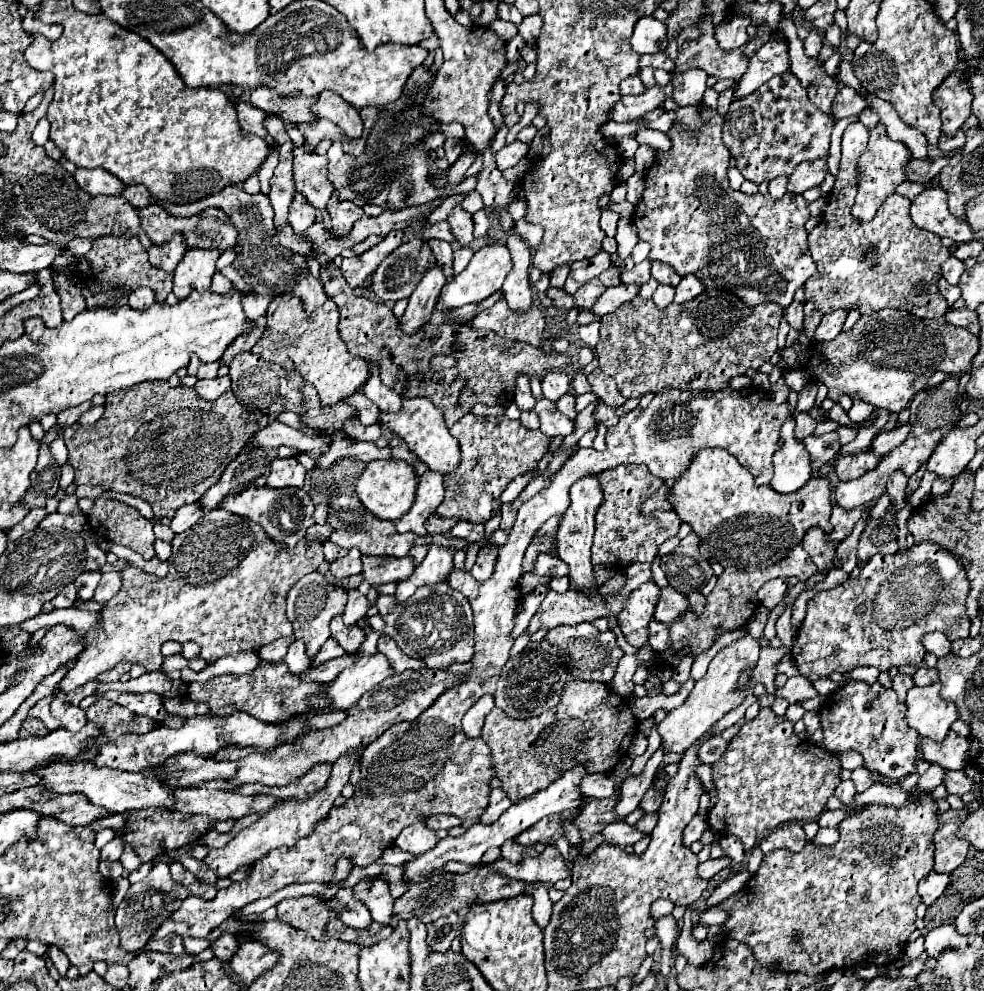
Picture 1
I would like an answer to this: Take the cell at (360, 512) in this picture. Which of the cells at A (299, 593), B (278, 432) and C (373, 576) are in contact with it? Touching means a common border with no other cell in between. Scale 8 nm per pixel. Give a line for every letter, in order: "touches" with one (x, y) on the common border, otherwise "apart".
A: apart
B: apart
C: touches (385, 555)

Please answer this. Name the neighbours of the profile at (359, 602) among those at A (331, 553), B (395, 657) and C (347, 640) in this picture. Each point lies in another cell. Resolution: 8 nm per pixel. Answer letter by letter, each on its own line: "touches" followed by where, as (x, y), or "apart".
A: apart
B: apart
C: touches (348, 624)

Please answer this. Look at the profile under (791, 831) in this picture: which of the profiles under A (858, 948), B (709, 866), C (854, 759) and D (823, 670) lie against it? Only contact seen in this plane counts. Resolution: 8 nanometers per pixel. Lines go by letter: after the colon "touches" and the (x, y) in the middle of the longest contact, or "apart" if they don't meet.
A: touches (787, 849)
B: apart
C: apart
D: apart

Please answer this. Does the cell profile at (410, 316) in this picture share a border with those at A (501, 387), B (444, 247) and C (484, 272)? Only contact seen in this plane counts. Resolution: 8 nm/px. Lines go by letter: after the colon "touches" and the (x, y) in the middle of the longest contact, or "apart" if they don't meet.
A: touches (406, 331)
B: touches (443, 269)
C: touches (440, 291)

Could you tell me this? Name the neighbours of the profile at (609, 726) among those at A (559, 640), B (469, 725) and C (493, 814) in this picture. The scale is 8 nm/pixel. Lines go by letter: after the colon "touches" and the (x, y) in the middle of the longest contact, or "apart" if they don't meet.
A: touches (589, 680)
B: touches (484, 721)
C: touches (506, 794)

